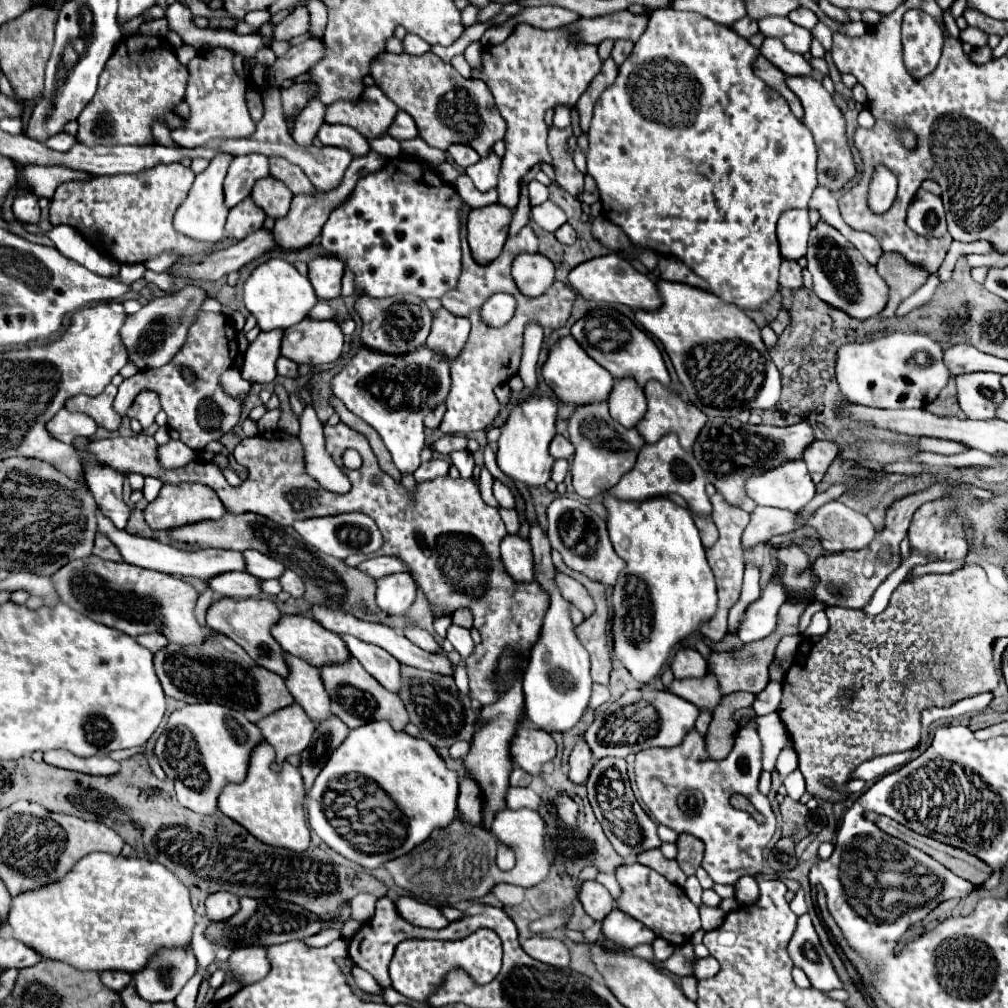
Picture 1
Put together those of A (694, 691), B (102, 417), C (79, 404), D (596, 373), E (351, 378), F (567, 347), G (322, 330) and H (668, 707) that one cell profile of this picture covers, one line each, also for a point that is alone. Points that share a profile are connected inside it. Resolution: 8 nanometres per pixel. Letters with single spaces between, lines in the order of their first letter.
A
B C
D F
E
G
H

